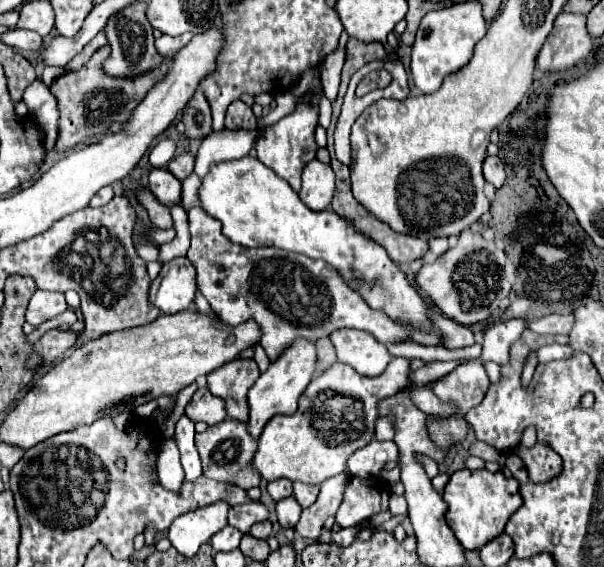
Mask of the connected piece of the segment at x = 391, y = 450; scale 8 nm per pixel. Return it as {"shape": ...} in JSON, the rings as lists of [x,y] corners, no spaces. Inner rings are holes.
{"shape":[[[373,439],[369,445],[357,449],[349,457],[347,469],[353,477],[369,479],[369,477],[377,477],[387,461],[397,461],[397,459],[399,459],[399,453],[397,453],[397,445],[393,445],[393,441]]]}

